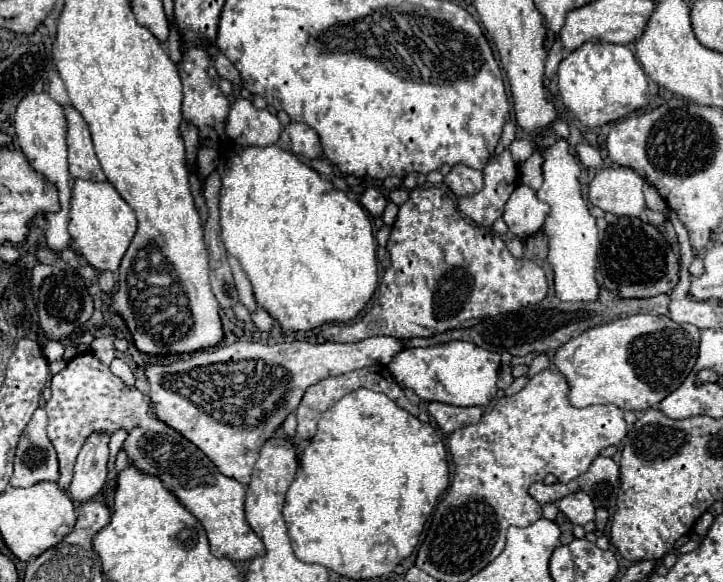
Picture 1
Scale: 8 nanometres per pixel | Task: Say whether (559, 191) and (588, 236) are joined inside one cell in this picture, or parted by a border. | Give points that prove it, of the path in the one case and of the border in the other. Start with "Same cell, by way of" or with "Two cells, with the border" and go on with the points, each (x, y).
Same cell, by way of (589, 235)

